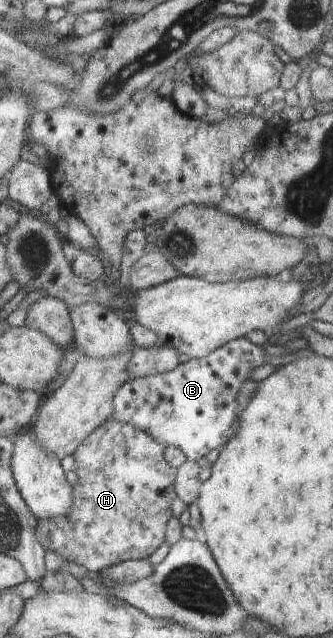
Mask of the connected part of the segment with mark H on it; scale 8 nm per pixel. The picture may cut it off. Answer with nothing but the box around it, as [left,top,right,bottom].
[37,417,180,573]

